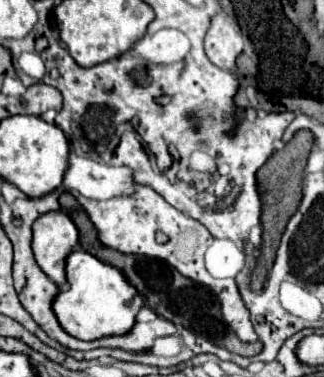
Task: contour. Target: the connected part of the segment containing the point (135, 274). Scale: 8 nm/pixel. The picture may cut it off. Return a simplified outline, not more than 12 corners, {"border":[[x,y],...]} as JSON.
{"border":[[71,193],[61,209],[79,229],[79,245],[119,267],[163,319],[253,357],[219,317],[217,297],[167,263],[125,255],[99,243]]}

